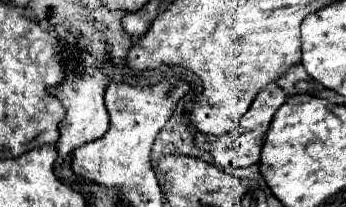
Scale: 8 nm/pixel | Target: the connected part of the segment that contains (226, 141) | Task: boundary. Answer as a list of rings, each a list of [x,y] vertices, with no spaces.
[[[272,82],[268,84],[258,96],[256,100],[252,102],[252,106],[248,108],[246,116],[242,118],[242,122],[236,126],[236,130],[228,132],[228,134],[222,134],[222,136],[208,136],[208,134],[196,134],[194,142],[198,148],[206,150],[212,154],[214,162],[218,166],[224,166],[224,168],[246,168],[246,166],[252,166],[252,164],[258,164],[260,160],[260,150],[262,150],[262,144],[264,144],[264,134],[270,126],[270,120],[274,116],[274,112],[286,102],[286,94],[284,90]]]

